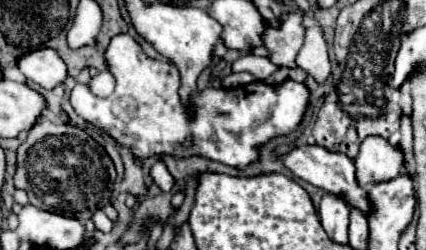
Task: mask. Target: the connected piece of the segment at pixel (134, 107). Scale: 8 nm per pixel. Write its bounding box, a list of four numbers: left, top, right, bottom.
[71,34,311,170]

